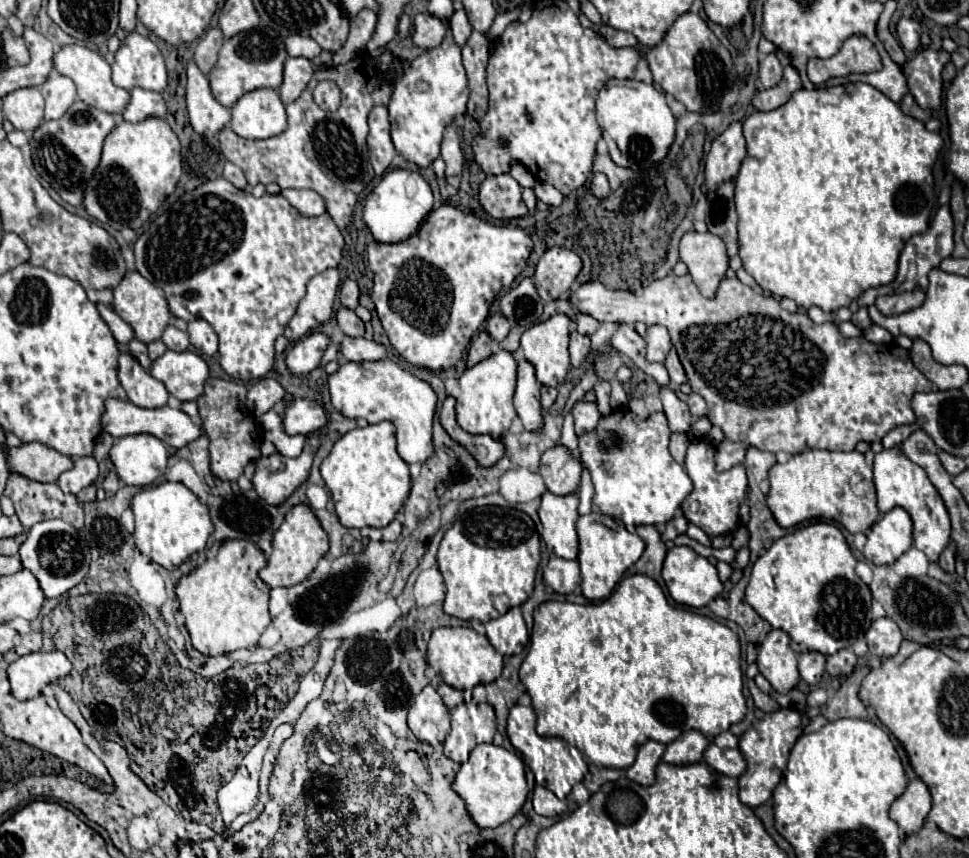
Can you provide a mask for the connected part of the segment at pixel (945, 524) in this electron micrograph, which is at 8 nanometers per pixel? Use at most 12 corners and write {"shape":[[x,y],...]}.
{"shape":[[890,448],[874,458],[880,512],[904,508],[914,546],[936,564],[950,518],[918,464]]}

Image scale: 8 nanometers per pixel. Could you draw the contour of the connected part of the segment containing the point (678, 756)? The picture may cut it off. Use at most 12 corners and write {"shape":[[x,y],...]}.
{"shape":[[698,730],[682,732],[666,746],[662,762],[694,764],[702,760],[708,738]]}

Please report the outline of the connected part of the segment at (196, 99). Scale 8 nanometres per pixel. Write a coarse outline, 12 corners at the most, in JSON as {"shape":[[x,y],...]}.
{"shape":[[188,64],[188,118],[204,138],[230,122],[208,78]]}

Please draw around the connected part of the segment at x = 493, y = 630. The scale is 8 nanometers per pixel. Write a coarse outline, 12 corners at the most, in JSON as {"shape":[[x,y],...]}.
{"shape":[[520,608],[484,626],[490,644],[506,658],[530,640]]}

